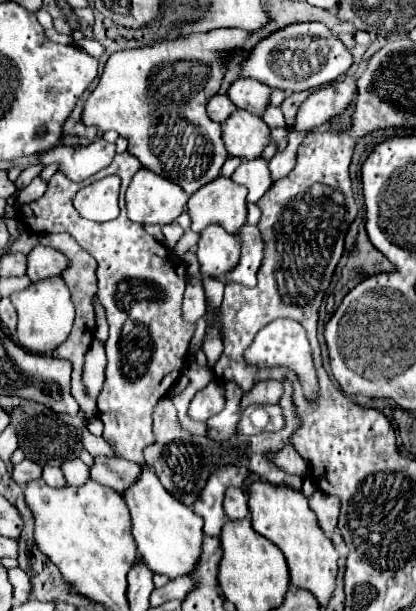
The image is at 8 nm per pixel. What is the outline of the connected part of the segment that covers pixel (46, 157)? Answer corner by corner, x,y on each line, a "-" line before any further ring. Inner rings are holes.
97,138
89,146
69,146
59,144
47,152
43,152
37,162
43,166
59,164
59,172
65,174
71,182
83,182
107,168
115,158
115,144

